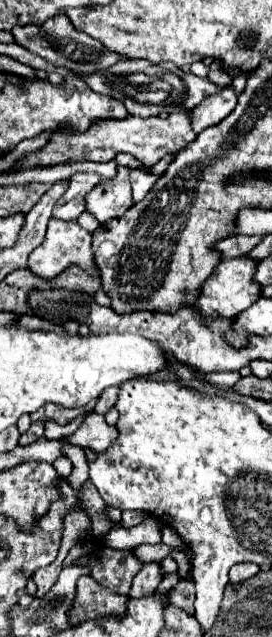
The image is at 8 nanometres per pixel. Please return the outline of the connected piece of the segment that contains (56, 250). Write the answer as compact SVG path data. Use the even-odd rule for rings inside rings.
M51 218L45 240L41 242L41 246L37 246L33 250L33 258L29 258L29 270L41 278L51 280L53 276L61 274L71 264L83 266L87 272L91 272L95 268L95 260L93 260L93 252L91 252L91 234L87 230L83 230L75 220L63 222L63 220Z

